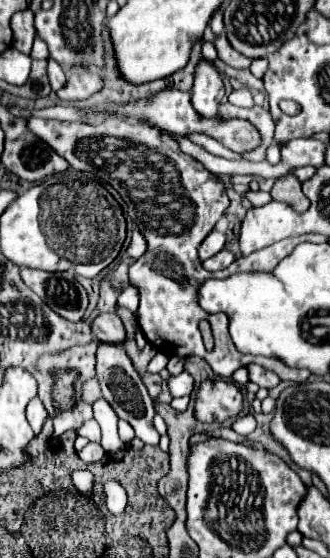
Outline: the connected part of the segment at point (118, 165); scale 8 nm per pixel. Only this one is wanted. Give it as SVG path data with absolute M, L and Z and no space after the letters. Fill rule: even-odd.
M32 117L28 123L30 131L40 137L42 141L46 141L58 155L62 155L70 167L78 169L78 171L92 171L96 173L100 179L106 179L126 201L130 209L130 215L134 219L134 223L138 225L140 233L146 237L148 241L148 251L130 267L130 283L134 283L140 289L140 327L146 335L146 339L158 347L162 353L166 355L178 355L178 357L202 357L208 361L208 365L212 367L212 371L220 377L232 377L232 373L240 367L246 367L250 363L258 363L264 369L274 371L280 379L284 381L292 381L292 383L302 383L310 377L310 371L306 369L292 369L288 365L284 365L278 359L268 359L268 357L252 357L252 355L242 355L238 353L238 349L234 349L234 343L230 341L228 335L228 317L226 313L206 313L198 307L196 301L196 293L198 287L202 285L202 281L216 277L216 273L210 273L202 267L202 261L198 257L198 245L206 239L206 235L214 229L214 225L218 223L218 219L224 215L224 211L230 205L230 199L226 195L226 187L224 183L212 175L208 169L204 169L202 163L198 163L196 159L192 159L190 155L180 151L178 141L174 141L170 135L164 135L148 125L140 125L140 123L130 123L126 125L126 121L104 121L100 125L84 125L84 123L62 123L62 121L44 121L44 119L36 119ZM200 319L208 319L212 325L212 333L216 339L216 347L212 353L208 353L202 345L202 335L198 329Z

